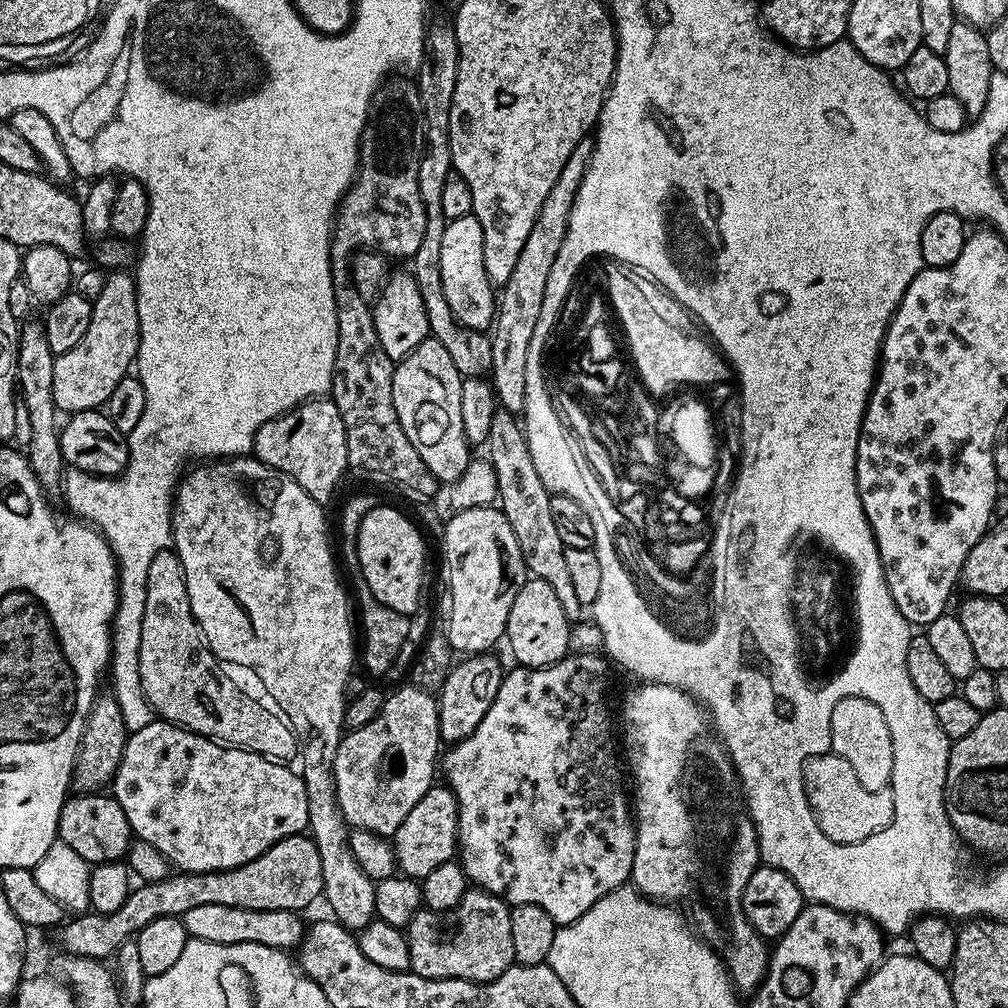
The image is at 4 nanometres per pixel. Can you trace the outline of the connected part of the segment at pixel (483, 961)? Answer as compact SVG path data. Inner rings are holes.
M469 887L453 908L436 912L424 908L408 923L410 971L427 980L473 980L487 984L514 963L514 942L510 931L512 908L501 895Z

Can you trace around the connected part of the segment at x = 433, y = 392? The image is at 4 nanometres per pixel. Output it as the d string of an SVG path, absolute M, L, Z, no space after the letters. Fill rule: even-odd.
M434 339L423 340L410 350L392 369L392 401L406 430L406 438L418 450L422 462L444 486L454 483L466 470L470 445L462 430L462 382L458 366L454 366L446 346Z

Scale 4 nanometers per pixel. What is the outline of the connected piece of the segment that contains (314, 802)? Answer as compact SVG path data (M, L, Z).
M245 454L243 456L233 456L231 458L216 458L211 462L200 462L195 465L196 468L192 473L189 471L187 474L181 475L180 482L176 486L174 493L174 499L172 502L172 542L174 545L174 551L176 556L182 562L184 567L184 577L186 578L186 590L188 591L188 597L190 598L190 606L192 607L192 617L196 620L196 625L200 628L201 635L203 636L205 643L208 645L208 649L214 653L216 659L225 662L227 665L238 664L244 668L250 668L260 679L261 684L264 686L265 690L268 691L269 696L272 698L275 707L279 710L279 713L284 716L286 723L289 728L291 728L293 734L296 736L296 746L298 749L298 761L300 760L299 771L302 773L302 779L304 785L306 786L306 806L308 807L308 828L310 829L310 835L312 840L318 846L318 858L322 858L322 878L324 879L324 890L322 893L323 899L326 901L328 899L328 908L333 917L339 923L343 924L345 928L349 930L359 930L365 928L366 925L375 917L376 907L374 906L374 890L376 889L375 883L367 876L367 874L362 870L362 866L358 866L358 862L354 858L352 853L352 847L348 841L348 834L350 831L350 825L344 821L344 816L340 812L340 807L336 801L336 787L334 786L334 758L338 754L338 746L342 739L342 729L344 728L344 709L346 707L346 697L344 691L348 685L349 676L353 675L354 668L352 668L352 659L357 659L358 648L352 645L352 624L354 628L354 620L348 617L348 600L350 604L350 596L344 593L344 588L340 585L340 580L336 577L336 564L332 561L332 548L328 545L328 524L324 521L325 509L314 502L314 498L310 498L310 494L306 494L306 490L302 490L302 486L298 486L298 482L294 482L286 474L282 474L278 470L274 470L270 466L266 466L262 461L253 458L251 455Z

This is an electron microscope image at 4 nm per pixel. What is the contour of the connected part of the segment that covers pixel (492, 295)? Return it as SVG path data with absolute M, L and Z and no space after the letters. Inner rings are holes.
M476 216L454 218L445 223L442 234L442 290L458 322L473 330L493 327L498 292L486 274L486 261L482 259L482 226L478 226Z

